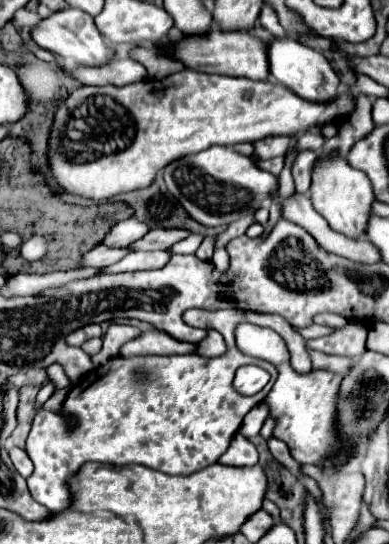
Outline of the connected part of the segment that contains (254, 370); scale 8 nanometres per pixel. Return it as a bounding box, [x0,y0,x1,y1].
[233,365,270,395]

